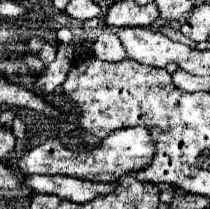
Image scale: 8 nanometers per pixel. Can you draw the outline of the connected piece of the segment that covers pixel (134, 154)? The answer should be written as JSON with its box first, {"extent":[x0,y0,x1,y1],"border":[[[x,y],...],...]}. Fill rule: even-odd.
{"extent":[21,126,155,182],"border":[[[135,126],[127,130],[111,132],[107,138],[101,140],[97,148],[77,148],[69,150],[65,148],[57,138],[47,138],[39,146],[31,148],[21,156],[21,172],[23,174],[65,174],[75,176],[79,180],[91,180],[91,182],[115,182],[121,176],[129,172],[141,170],[145,164],[149,164],[155,156],[155,144],[149,134],[147,126]]]}

